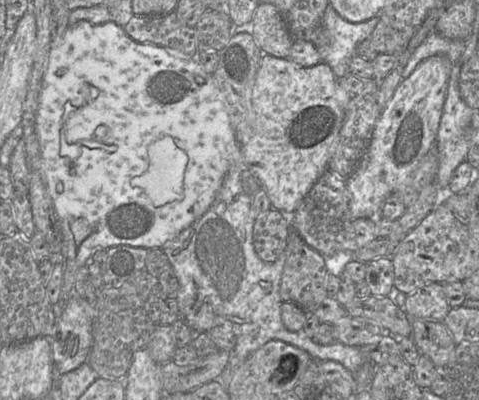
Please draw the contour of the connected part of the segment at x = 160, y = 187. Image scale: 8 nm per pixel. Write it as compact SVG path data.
M169 135L162 136L148 146L149 164L147 170L132 179L132 185L142 188L155 206L183 198L184 172L188 162L187 154L177 147Z

